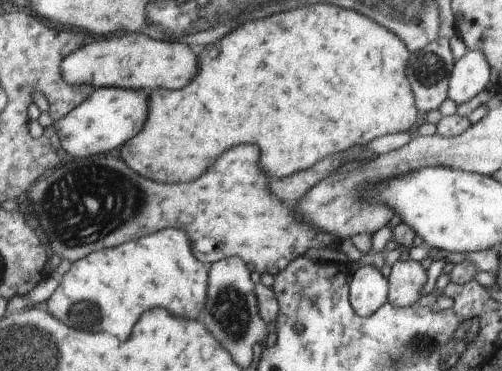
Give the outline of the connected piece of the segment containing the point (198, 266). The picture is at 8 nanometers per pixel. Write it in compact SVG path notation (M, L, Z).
M163 229L157 231L157 235L147 235L141 243L139 239L129 241L121 247L97 251L89 255L89 259L81 259L81 263L73 263L65 274L58 276L57 289L43 305L69 327L107 331L127 341L137 319L153 307L165 307L167 311L173 311L173 315L185 319L197 319L206 309L207 279L207 267L195 255L189 233L183 229Z

